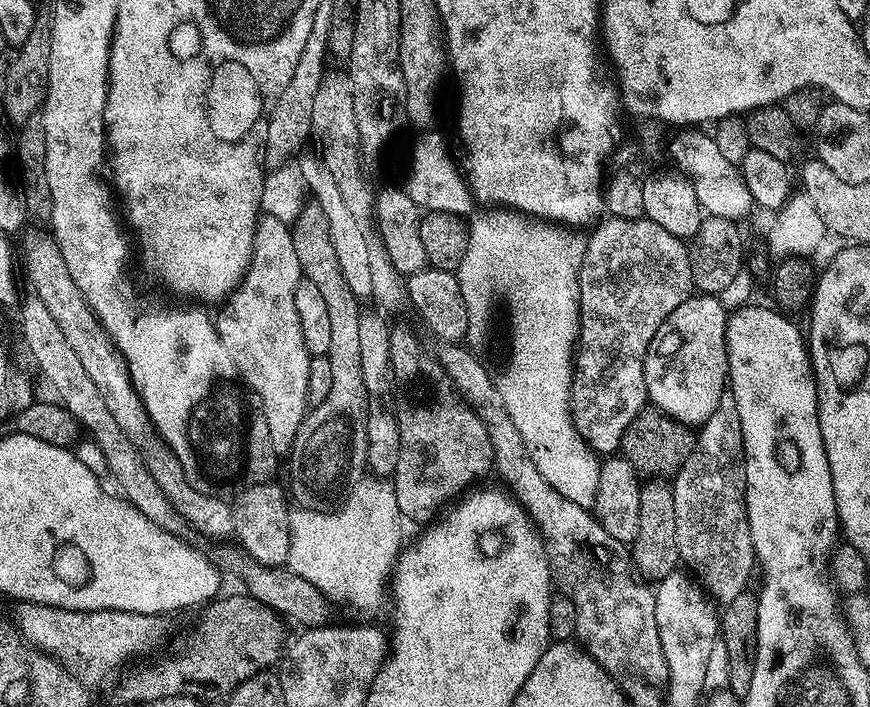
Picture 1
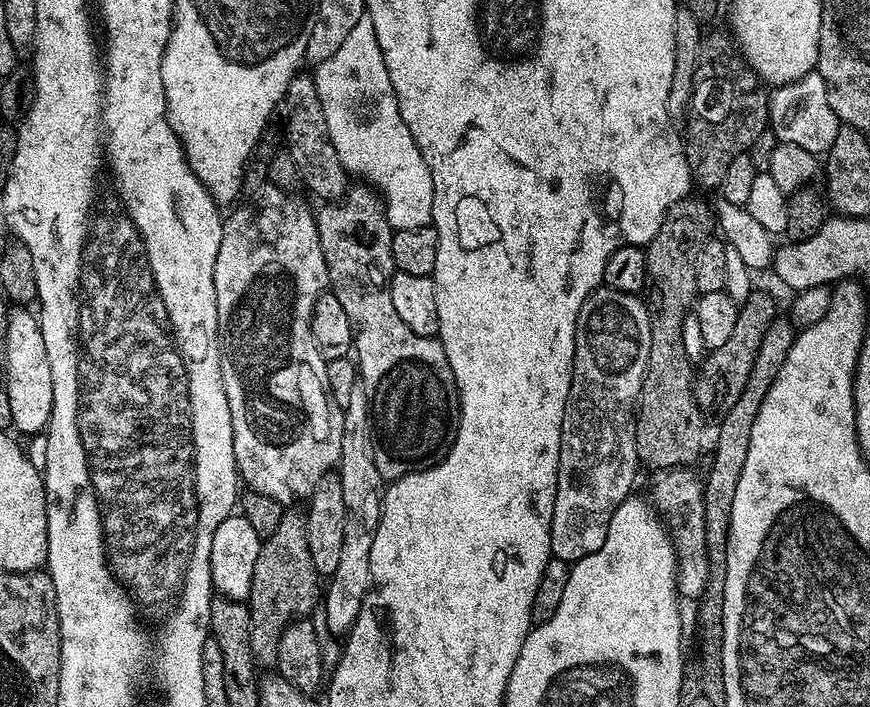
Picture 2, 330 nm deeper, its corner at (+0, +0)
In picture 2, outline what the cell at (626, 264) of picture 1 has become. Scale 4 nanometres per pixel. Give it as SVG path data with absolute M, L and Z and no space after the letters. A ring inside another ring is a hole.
M603 286L591 292L578 314L572 385L562 418L556 501L550 525L550 552L557 560L575 562L586 558L586 554L594 554L594 550L606 540L606 530L614 510L633 495L636 468L641 467L636 449L636 400L640 397L649 354L647 303L639 295L616 292Z

